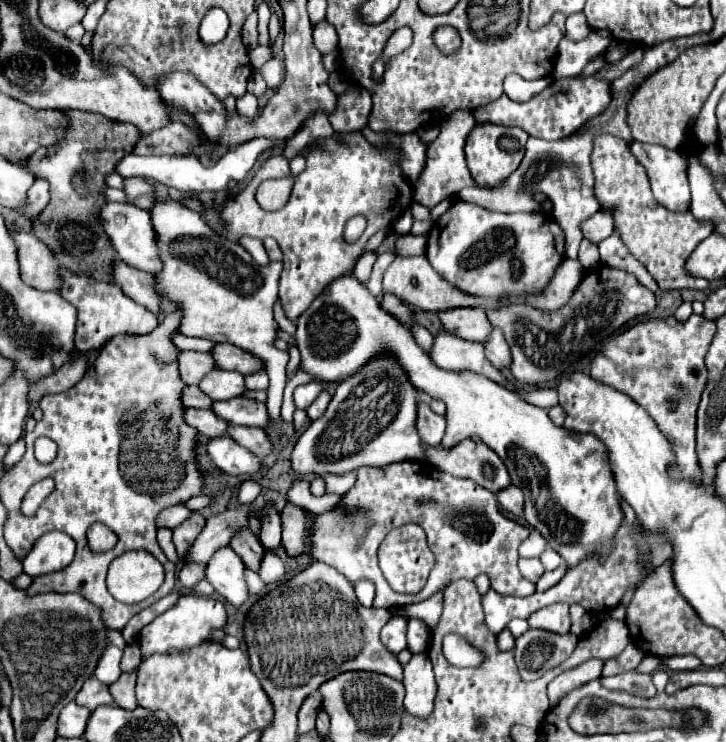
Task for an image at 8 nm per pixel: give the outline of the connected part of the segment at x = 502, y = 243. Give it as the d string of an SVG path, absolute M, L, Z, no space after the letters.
M456 200L428 234L426 256L444 280L468 294L500 296L546 286L564 258L564 232L546 212L500 214Z

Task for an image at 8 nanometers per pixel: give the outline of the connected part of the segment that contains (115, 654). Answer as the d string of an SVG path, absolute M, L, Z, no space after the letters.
M110 644L110 646L104 650L104 654L102 654L102 658L100 658L98 666L96 666L94 676L96 676L102 684L106 684L106 686L114 684L114 680L118 680L120 674L122 674L122 670L120 670L120 658L122 658L122 650L116 648L114 644Z

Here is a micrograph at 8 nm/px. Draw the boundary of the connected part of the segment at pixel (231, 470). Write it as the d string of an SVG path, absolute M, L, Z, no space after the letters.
M228 436L210 438L208 454L222 472L232 476L254 476L262 470L262 460Z

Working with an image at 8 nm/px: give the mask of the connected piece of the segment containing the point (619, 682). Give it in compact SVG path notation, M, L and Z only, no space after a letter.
M636 670L618 674L614 678L602 678L602 684L610 690L626 690L630 694L638 694L644 698L652 698L656 694L656 688L652 684L650 674L640 674Z

